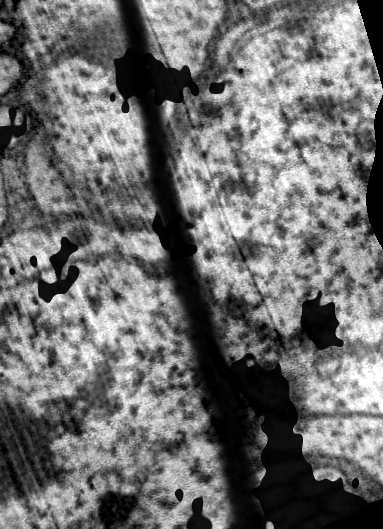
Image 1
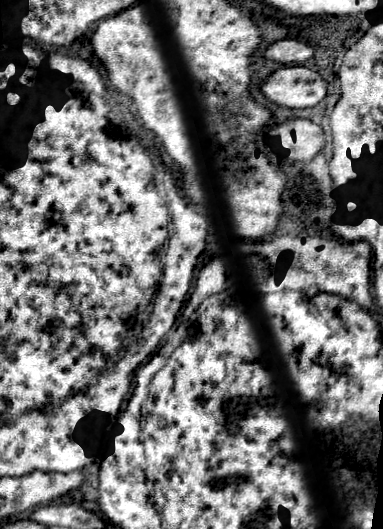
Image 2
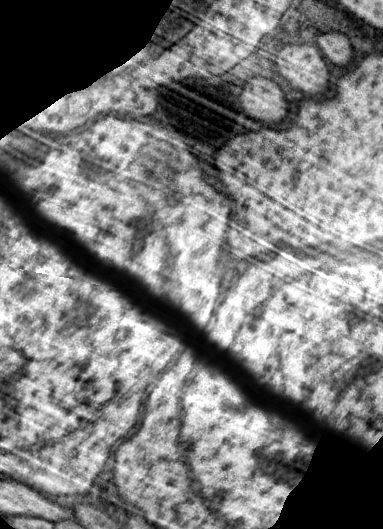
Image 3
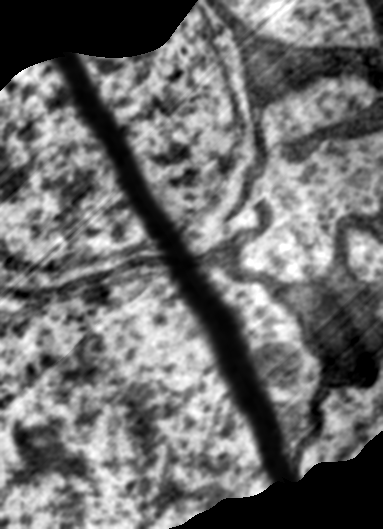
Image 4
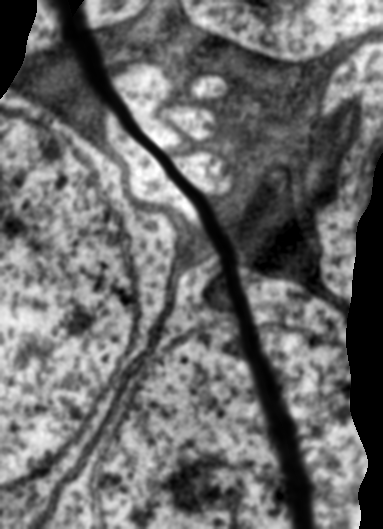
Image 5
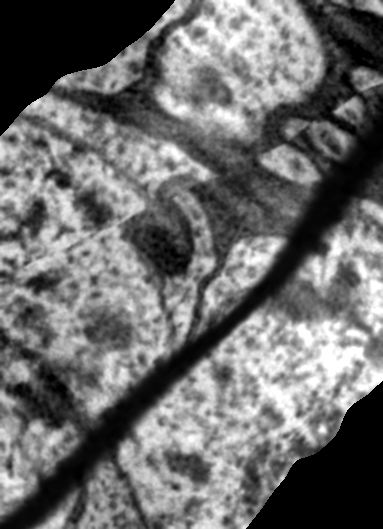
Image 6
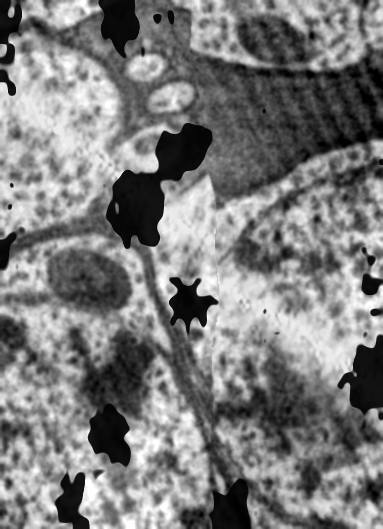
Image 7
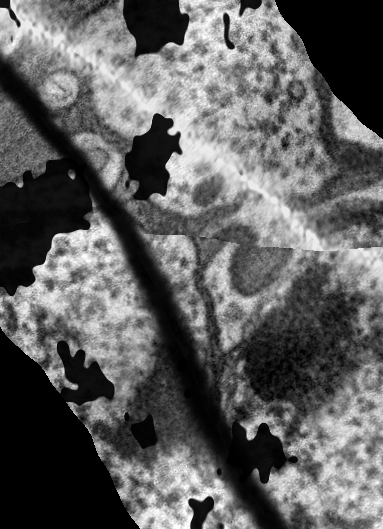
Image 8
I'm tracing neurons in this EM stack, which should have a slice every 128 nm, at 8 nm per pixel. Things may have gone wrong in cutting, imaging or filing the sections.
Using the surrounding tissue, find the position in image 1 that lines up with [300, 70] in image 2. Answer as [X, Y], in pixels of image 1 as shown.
[6, 51]

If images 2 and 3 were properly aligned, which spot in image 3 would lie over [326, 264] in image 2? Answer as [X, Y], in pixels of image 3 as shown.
[129, 145]

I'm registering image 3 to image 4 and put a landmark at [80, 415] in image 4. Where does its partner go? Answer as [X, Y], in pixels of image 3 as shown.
[7, 345]

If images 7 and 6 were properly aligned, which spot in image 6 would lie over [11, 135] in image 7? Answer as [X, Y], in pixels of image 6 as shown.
[236, 65]

